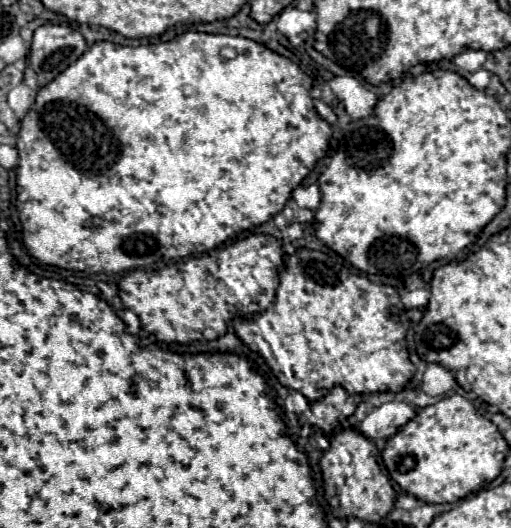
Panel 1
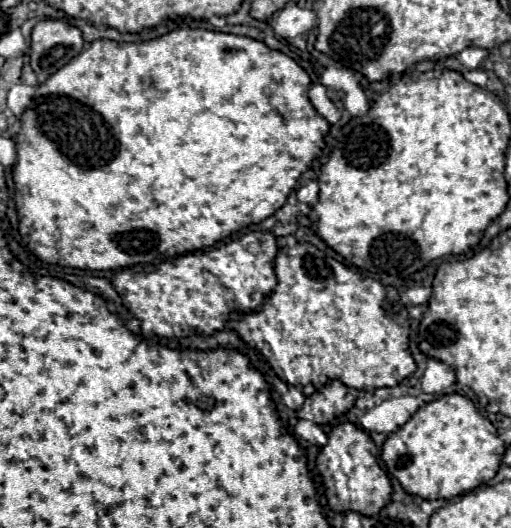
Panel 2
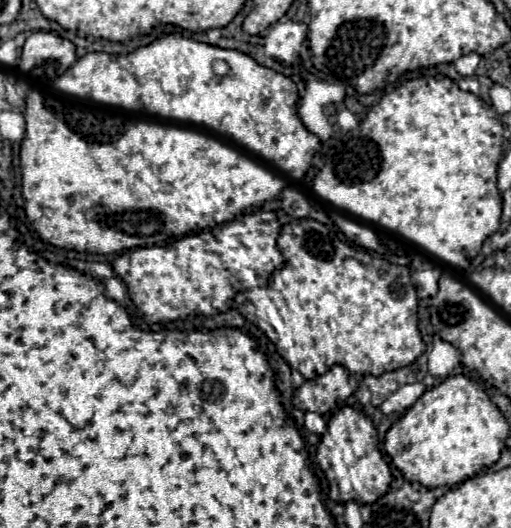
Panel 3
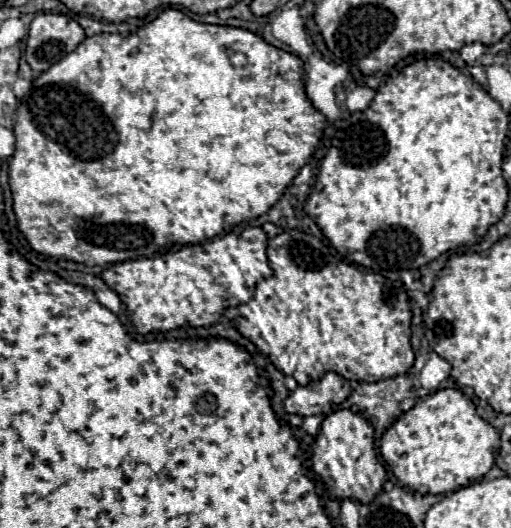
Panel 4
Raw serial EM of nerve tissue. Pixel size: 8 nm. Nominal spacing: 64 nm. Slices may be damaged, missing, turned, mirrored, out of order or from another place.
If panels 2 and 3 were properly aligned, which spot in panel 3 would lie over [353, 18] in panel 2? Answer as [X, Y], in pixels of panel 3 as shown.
[346, 33]

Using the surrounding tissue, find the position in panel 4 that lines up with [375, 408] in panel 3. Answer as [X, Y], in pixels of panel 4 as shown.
[371, 417]

